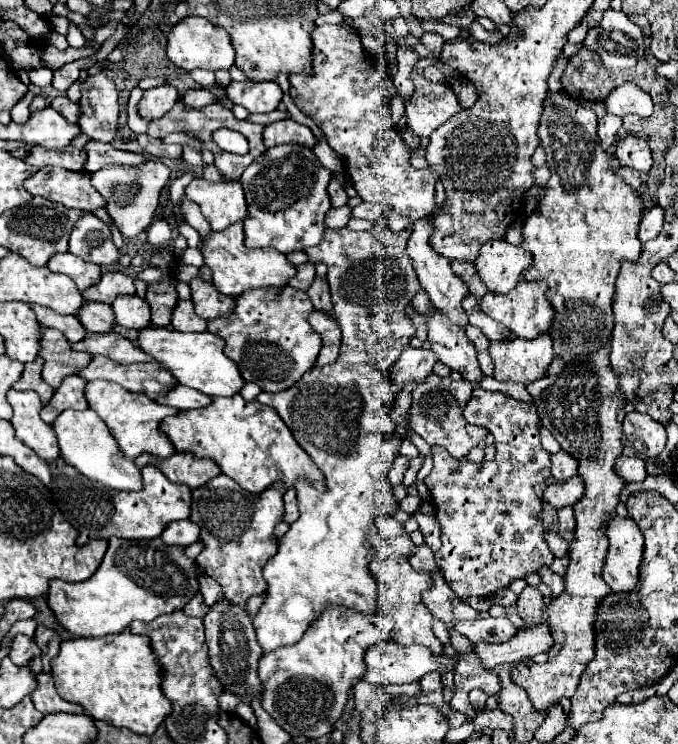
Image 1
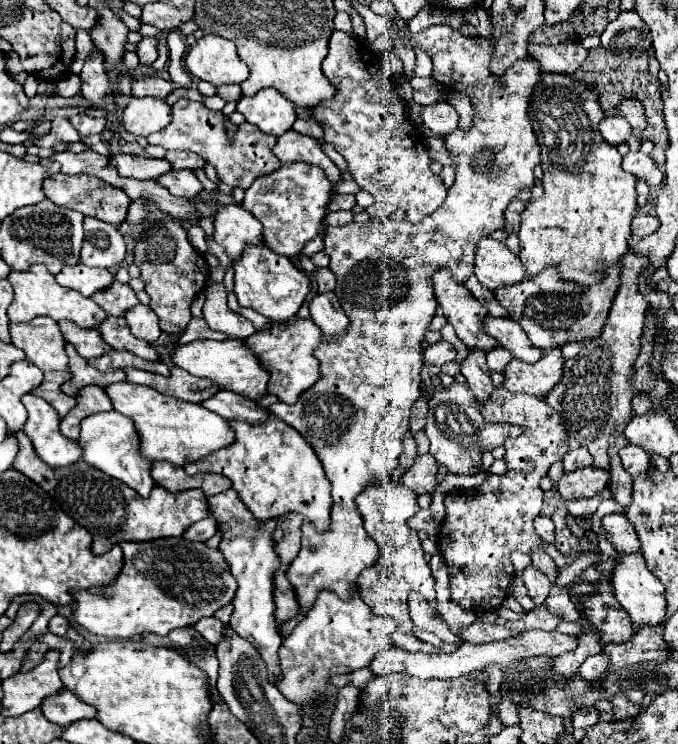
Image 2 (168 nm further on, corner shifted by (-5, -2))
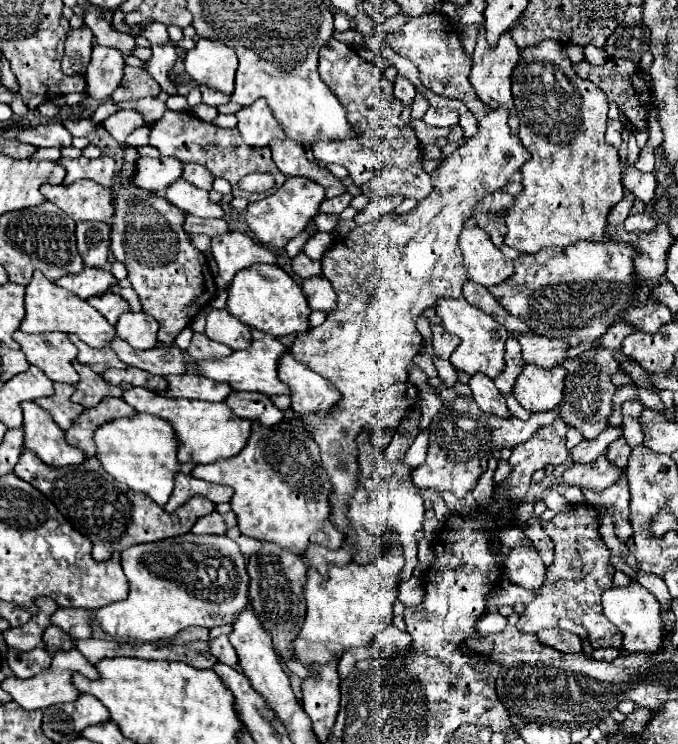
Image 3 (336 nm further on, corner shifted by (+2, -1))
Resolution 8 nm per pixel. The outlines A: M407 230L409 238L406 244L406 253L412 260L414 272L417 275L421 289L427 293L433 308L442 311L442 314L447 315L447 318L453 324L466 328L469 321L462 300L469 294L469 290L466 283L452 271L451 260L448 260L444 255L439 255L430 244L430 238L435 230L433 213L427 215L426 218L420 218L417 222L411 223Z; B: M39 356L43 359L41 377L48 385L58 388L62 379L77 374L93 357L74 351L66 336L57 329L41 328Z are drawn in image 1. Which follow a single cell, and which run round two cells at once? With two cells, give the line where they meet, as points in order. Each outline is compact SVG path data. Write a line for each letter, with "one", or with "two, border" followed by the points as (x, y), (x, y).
A: one
B: one

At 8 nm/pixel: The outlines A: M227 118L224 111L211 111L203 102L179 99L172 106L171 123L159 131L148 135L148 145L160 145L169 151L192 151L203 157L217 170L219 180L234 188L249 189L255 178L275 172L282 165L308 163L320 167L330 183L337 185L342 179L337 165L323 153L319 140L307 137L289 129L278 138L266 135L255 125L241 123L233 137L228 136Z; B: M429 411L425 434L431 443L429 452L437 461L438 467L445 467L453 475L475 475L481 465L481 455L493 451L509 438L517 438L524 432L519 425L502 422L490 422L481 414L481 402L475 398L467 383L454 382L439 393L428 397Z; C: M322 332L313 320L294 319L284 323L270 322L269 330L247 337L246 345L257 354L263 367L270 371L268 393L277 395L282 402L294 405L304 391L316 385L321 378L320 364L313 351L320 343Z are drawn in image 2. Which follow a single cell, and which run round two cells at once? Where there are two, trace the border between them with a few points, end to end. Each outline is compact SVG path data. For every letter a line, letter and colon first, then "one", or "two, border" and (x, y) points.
A: two, border (277, 138), (272, 147), (272, 152), (282, 164)
B: one
C: one

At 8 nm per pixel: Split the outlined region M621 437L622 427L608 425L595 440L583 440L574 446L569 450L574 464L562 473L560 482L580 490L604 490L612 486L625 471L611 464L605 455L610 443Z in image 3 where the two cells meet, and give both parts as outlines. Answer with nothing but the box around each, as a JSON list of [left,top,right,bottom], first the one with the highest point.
[[570,425,622,464],[560,455,625,490]]

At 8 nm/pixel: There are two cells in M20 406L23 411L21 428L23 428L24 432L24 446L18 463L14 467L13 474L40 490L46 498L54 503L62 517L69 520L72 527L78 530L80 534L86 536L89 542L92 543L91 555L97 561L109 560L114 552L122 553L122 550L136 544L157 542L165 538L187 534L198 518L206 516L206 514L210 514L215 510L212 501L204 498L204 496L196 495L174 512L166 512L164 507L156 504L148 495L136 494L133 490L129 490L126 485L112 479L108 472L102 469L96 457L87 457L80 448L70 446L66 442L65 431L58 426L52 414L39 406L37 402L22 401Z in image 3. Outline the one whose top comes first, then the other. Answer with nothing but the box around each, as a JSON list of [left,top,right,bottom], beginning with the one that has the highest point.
[[22,401,87,468],[13,449,215,561]]

